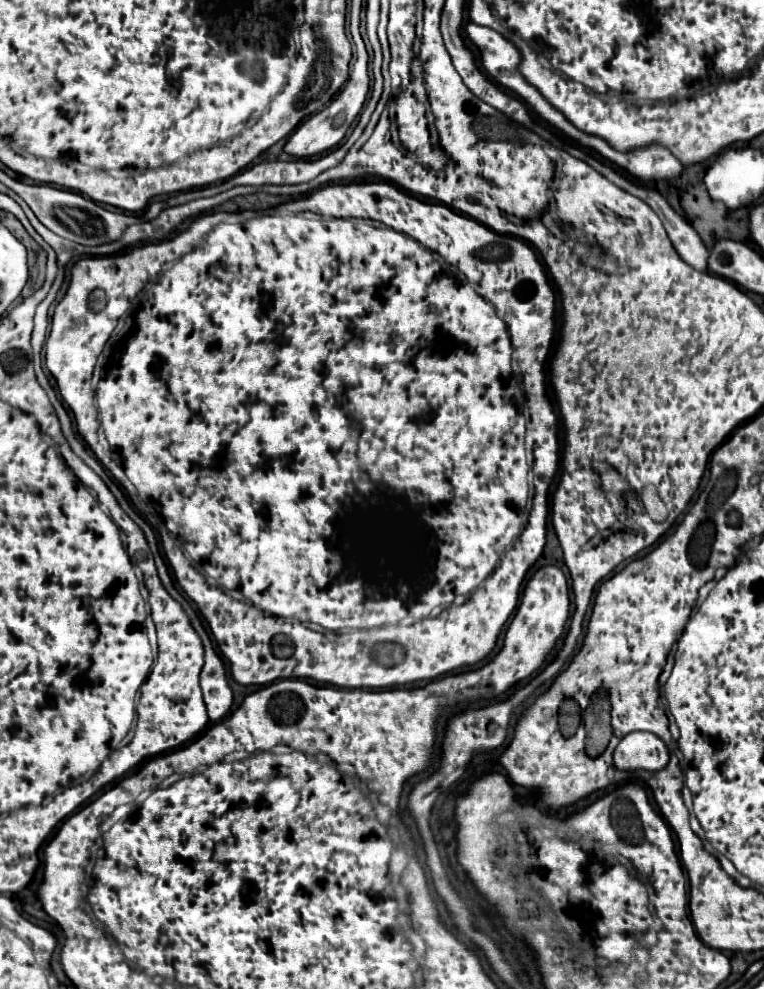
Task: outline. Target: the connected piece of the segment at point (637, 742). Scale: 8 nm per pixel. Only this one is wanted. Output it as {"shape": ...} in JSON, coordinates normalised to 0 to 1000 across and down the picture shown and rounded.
{"shape":[[[826,740],[805,756],[802,770],[813,779],[839,777],[860,781],[876,770],[876,756],[852,740]]]}

